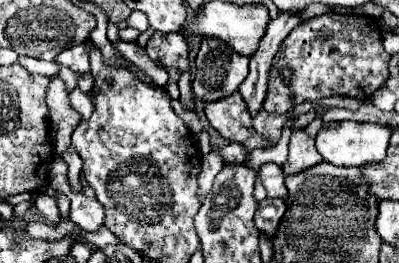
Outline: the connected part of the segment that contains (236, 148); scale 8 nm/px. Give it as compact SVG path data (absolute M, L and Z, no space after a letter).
M227 144L227 146L219 148L219 156L225 162L241 162L241 158L247 158L247 152L239 144Z

